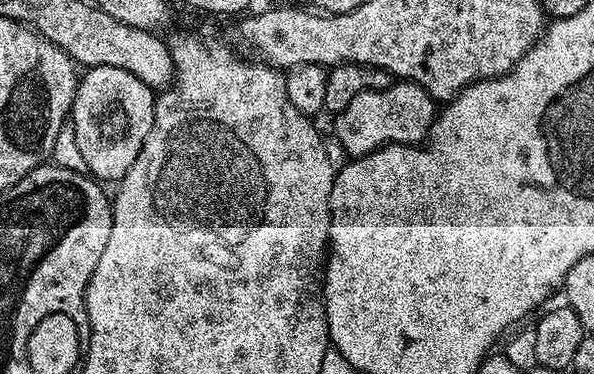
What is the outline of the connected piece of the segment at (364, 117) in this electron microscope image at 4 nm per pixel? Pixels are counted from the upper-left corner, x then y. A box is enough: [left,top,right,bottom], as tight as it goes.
[333,80,436,158]

